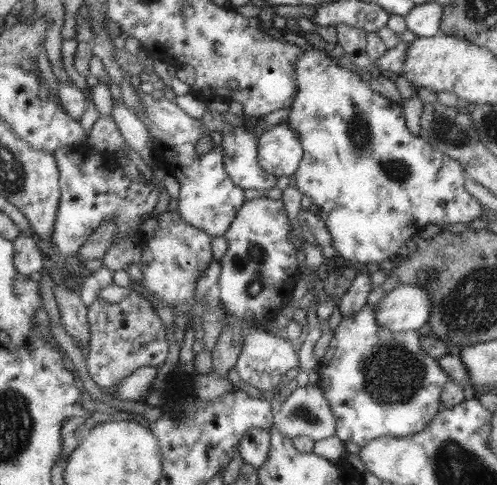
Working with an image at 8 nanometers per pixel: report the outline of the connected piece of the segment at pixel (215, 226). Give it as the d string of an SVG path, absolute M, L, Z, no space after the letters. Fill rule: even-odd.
M137 85L136 90L142 101L142 110L134 113L146 123L146 129L150 131L155 156L168 172L180 179L176 211L182 215L184 221L204 230L211 237L222 236L236 218L236 212L244 204L246 197L245 190L236 186L224 170L221 133L207 129L202 120L188 115L174 100L154 99L151 94L142 93ZM202 136L208 136L212 141L212 150L208 150L206 154L198 154L196 151L196 144Z

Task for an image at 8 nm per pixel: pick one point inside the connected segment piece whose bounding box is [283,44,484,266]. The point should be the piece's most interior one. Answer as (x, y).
(377, 184)

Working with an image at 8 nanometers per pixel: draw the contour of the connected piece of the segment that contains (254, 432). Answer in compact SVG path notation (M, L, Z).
M252 427L238 443L238 453L244 463L260 469L268 458L270 431L267 428Z

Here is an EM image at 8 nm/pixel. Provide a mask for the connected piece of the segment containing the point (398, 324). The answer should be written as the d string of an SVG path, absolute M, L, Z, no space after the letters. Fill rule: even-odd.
M402 283L376 307L376 321L390 331L422 329L432 314L431 293L422 286Z

